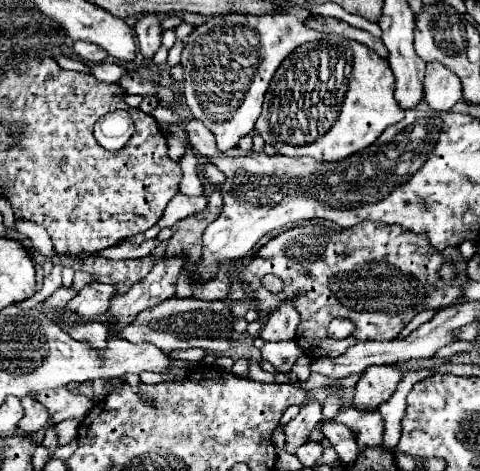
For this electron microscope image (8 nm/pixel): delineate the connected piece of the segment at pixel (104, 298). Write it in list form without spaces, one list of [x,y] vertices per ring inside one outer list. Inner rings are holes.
[[[90,283],[86,285],[68,305],[68,311],[78,313],[84,321],[98,319],[106,309],[110,307],[110,299],[116,295],[114,285],[104,285],[104,283]]]

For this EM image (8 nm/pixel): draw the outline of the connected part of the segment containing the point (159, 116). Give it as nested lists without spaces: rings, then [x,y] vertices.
[[[156,107],[154,109],[154,119],[158,121],[158,123],[180,123],[180,117],[172,111],[172,109],[164,109],[164,107]]]

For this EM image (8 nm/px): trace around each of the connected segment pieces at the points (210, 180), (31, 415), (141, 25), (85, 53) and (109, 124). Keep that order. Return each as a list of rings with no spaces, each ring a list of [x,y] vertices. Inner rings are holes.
[[[206,163],[202,175],[204,175],[204,181],[206,181],[208,185],[212,185],[212,187],[220,187],[220,185],[224,183],[224,179],[226,179],[224,173],[222,173],[216,165],[212,165],[212,163]]]
[[[24,397],[22,405],[26,409],[26,415],[18,423],[22,431],[28,431],[30,435],[34,435],[40,429],[44,429],[44,425],[48,425],[48,413],[44,413],[44,407],[34,397]]]
[[[156,15],[140,17],[134,27],[134,35],[136,35],[136,45],[142,53],[142,57],[146,61],[150,61],[152,55],[156,53],[156,49],[160,47],[160,39],[162,39],[162,27],[160,27]]]
[[[76,41],[74,51],[84,61],[90,61],[90,63],[102,63],[108,57],[108,53],[100,45],[94,45],[94,43],[88,43],[88,41]]]
[[[123,109],[107,113],[94,125],[94,136],[98,143],[111,152],[119,151],[135,132],[134,122]]]

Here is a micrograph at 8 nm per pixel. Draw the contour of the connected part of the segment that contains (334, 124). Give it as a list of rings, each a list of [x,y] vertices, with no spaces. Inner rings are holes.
[[[318,39],[318,41],[308,41],[300,47],[296,47],[282,63],[280,67],[276,69],[272,81],[270,81],[270,89],[264,97],[264,105],[262,105],[262,115],[256,123],[256,133],[260,133],[264,137],[266,143],[272,143],[272,145],[290,145],[290,147],[304,147],[304,145],[312,145],[314,143],[314,153],[282,153],[282,155],[310,155],[310,157],[316,157],[318,161],[340,161],[340,159],[346,159],[348,155],[372,145],[372,141],[376,141],[376,137],[380,137],[380,133],[398,123],[400,119],[404,117],[404,111],[396,105],[396,99],[394,99],[394,75],[392,75],[392,69],[388,65],[386,59],[378,57],[376,51],[368,49],[366,45],[358,43],[358,41],[352,41],[352,39],[336,39],[334,43],[328,41],[328,39]]]

